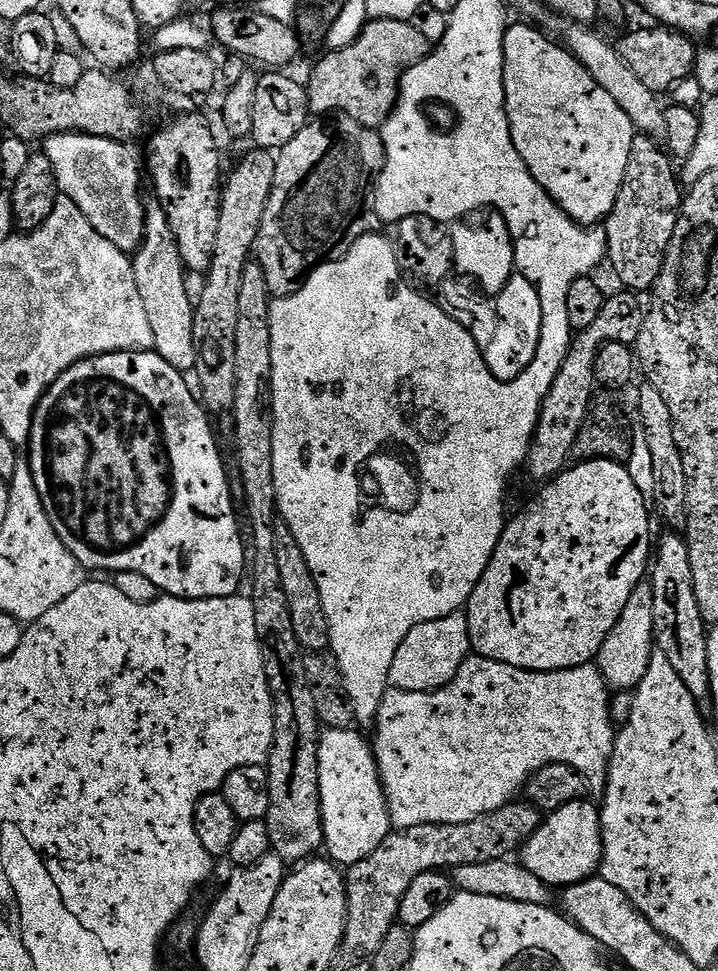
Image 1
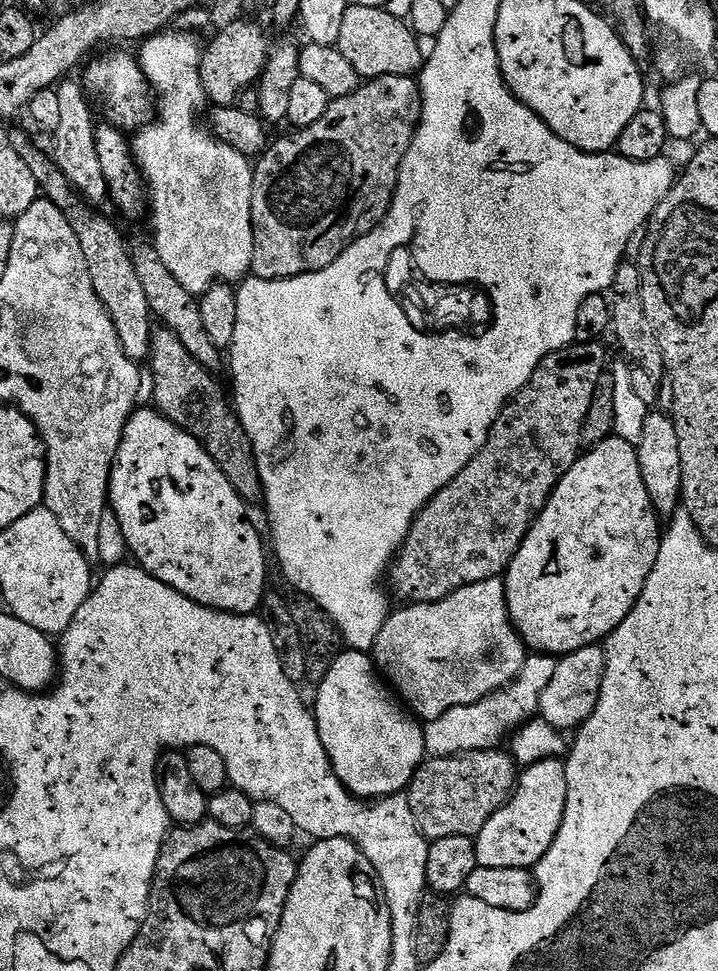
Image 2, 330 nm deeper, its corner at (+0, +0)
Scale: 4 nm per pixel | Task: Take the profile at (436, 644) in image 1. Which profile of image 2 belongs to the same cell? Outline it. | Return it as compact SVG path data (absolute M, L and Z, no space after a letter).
M495 576L486 582L474 582L474 586L466 586L457 592L451 592L446 598L435 600L433 604L408 604L407 606L400 606L397 612L395 609L389 615L386 626L382 626L382 634L378 634L378 642L372 648L371 655L374 657L376 668L382 673L383 679L398 693L399 699L421 721L427 722L437 720L442 714L446 714L446 710L454 710L458 706L470 706L474 702L484 700L490 694L494 694L499 688L506 687L522 670L526 659L526 645L523 638L516 633L516 627L512 625L512 619L508 613L504 581L501 577Z

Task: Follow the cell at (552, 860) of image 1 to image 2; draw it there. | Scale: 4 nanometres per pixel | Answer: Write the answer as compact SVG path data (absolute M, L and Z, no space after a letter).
M563 759L542 760L519 773L512 797L475 836L476 862L482 868L535 869L550 850L564 821L568 801L568 770Z

